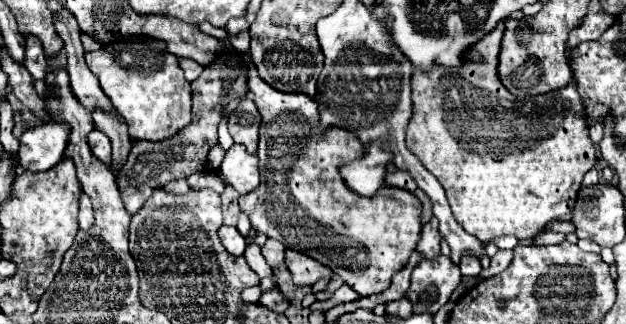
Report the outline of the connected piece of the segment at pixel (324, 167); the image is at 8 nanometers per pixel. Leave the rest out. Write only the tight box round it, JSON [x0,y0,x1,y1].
[238,71,422,297]

